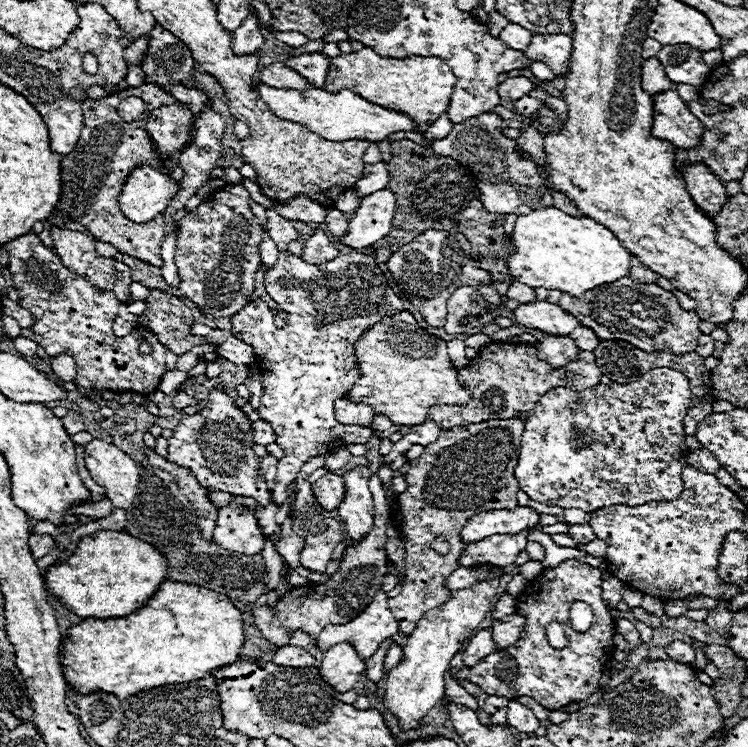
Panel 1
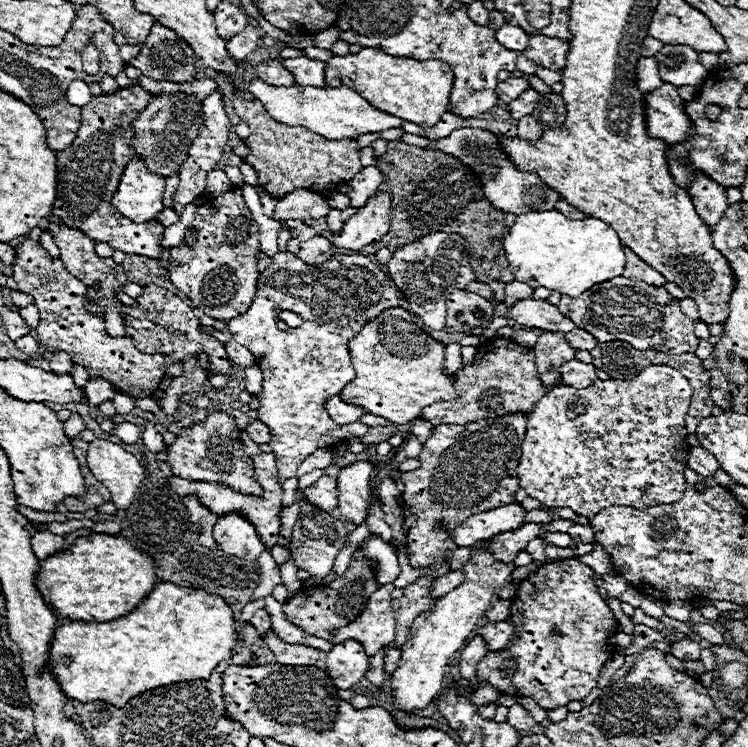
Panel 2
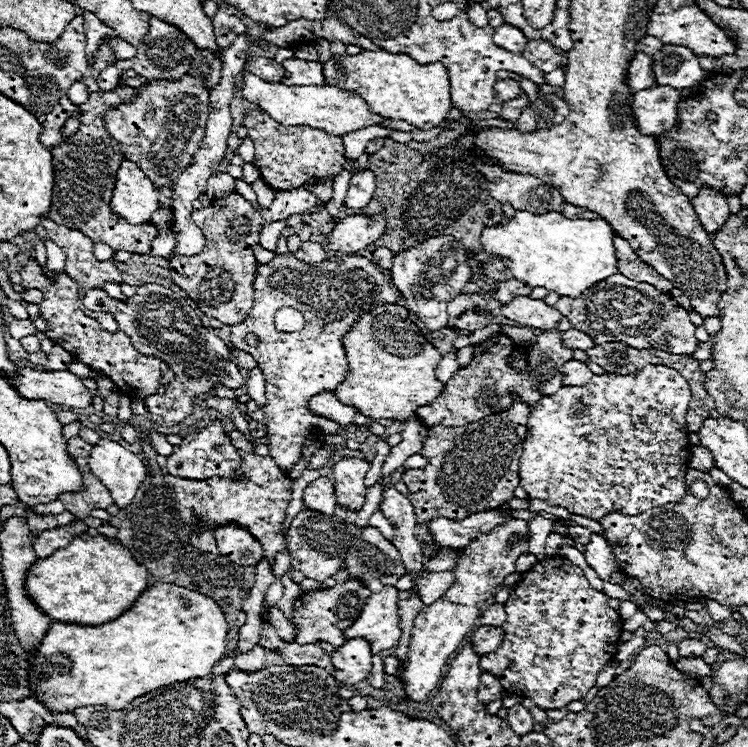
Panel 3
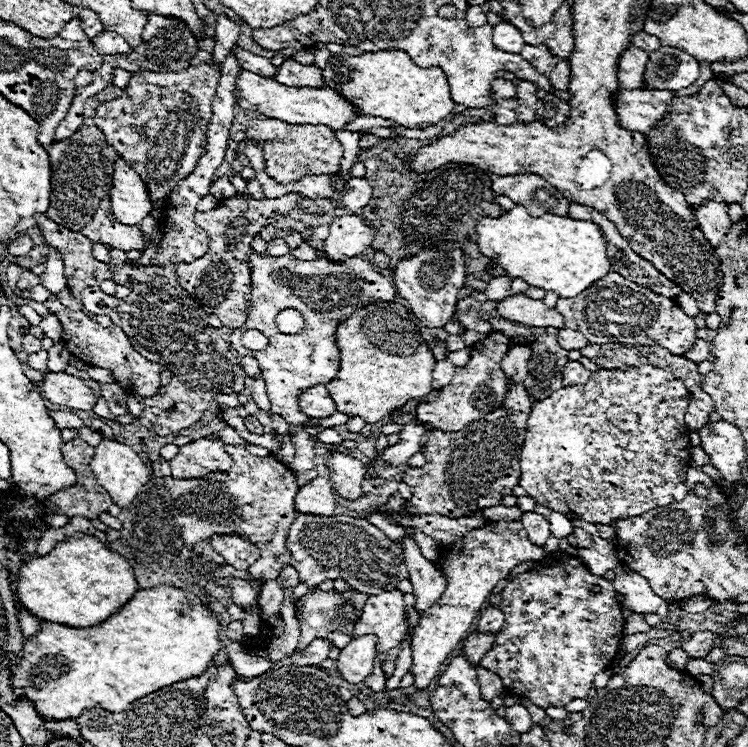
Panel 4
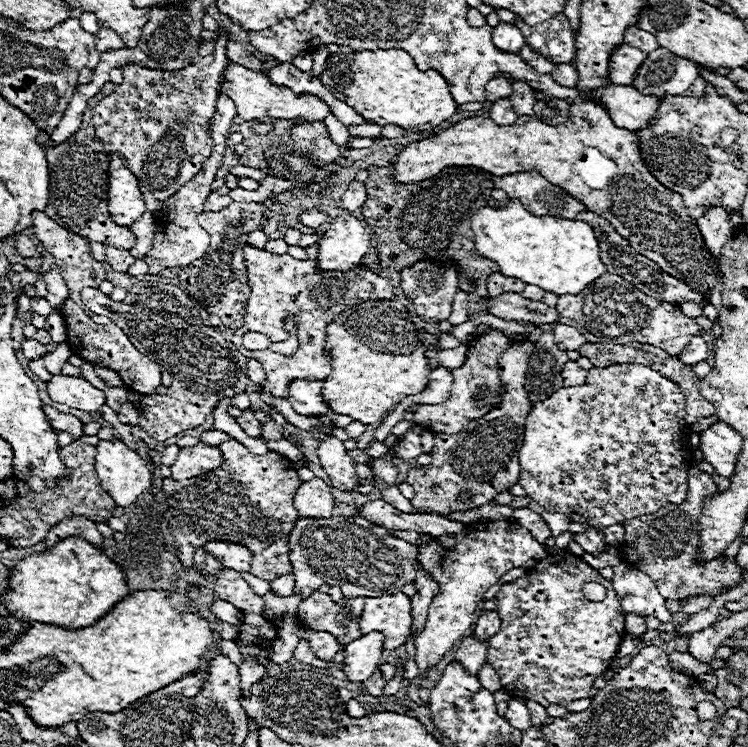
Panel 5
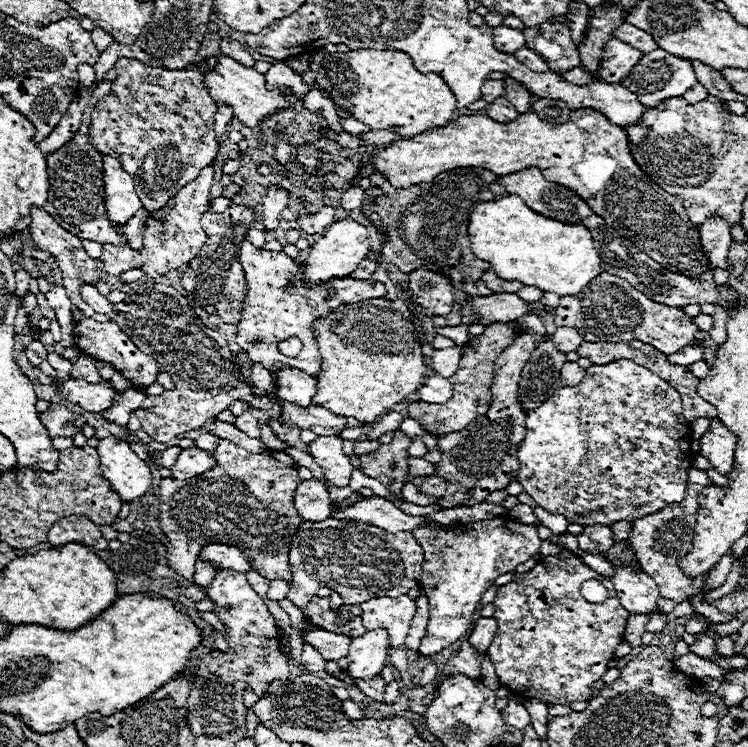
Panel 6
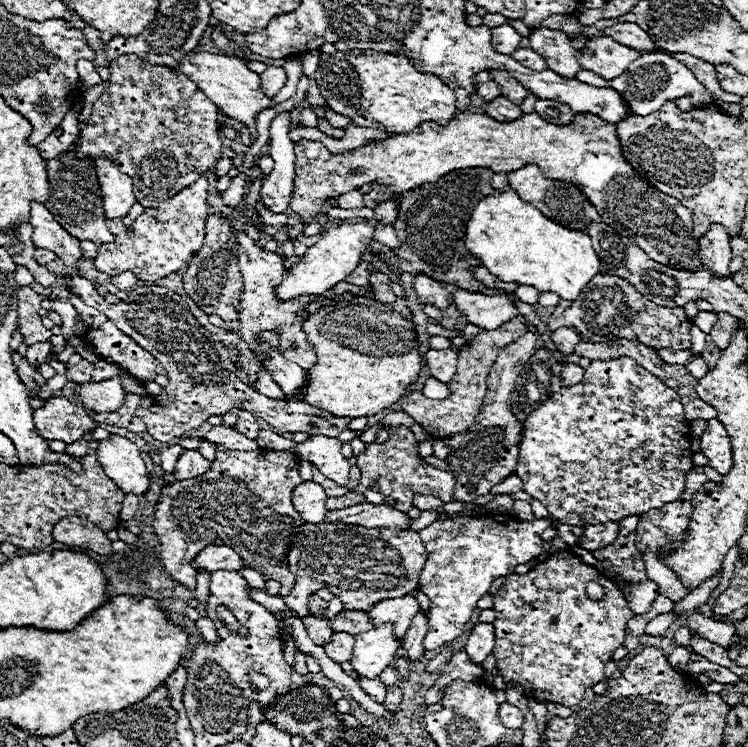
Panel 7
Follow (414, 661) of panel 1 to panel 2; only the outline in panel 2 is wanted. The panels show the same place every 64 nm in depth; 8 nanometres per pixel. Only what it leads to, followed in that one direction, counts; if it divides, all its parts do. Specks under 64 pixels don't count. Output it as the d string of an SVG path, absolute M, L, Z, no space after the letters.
M488 540L476 542L470 560L462 566L466 580L438 598L432 610L422 612L412 626L410 638L406 646L402 646L402 658L398 668L392 672L392 688L396 706L404 712L414 712L414 708L426 708L444 688L444 668L448 660L464 648L464 642L472 636L474 628L492 606L492 598L496 592L508 582L510 574L514 572L514 562L500 562L494 558L490 550L484 548Z

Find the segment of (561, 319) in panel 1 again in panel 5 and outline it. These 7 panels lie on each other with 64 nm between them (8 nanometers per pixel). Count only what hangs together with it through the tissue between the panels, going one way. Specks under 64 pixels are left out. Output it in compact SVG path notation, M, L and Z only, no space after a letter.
M504 292L496 298L488 298L486 310L488 314L514 322L536 322L536 324L558 322L556 308L550 308L544 302L530 302L516 292Z

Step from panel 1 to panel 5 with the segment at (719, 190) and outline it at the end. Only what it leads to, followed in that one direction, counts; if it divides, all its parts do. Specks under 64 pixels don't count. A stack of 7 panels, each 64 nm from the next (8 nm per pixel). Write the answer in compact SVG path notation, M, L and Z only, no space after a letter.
M714 208L706 212L702 218L698 218L698 228L700 228L700 234L710 254L720 258L720 250L732 238L730 218L724 214L722 208Z

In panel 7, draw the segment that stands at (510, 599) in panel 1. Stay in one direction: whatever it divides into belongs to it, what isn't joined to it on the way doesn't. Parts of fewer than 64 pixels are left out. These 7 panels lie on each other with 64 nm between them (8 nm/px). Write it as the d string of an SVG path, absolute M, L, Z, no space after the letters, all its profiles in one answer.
M478 622L466 642L466 654L474 664L482 664L488 656L488 652L492 652L494 648L494 626L492 624L484 624Z

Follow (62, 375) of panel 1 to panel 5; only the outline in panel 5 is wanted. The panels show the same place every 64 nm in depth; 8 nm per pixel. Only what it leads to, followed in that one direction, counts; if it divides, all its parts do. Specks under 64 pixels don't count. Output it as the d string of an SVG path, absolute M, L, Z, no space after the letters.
M64 342L58 344L56 348L52 348L52 352L46 354L46 358L44 358L44 368L46 368L52 376L54 376L54 374L60 374L60 366L68 360L70 354L72 354L72 352L70 352L70 346L66 346Z

